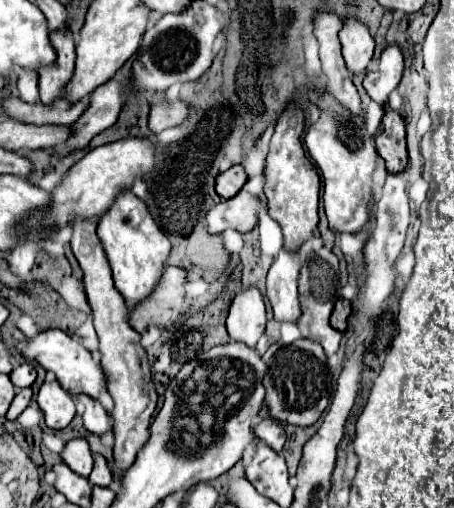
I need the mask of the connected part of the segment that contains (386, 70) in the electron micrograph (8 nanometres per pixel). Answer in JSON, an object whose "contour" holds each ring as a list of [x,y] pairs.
{"contour":[[[388,45],[382,55],[376,71],[370,71],[364,79],[366,93],[378,103],[386,105],[388,95],[398,87],[404,71],[404,57],[398,45]]]}

